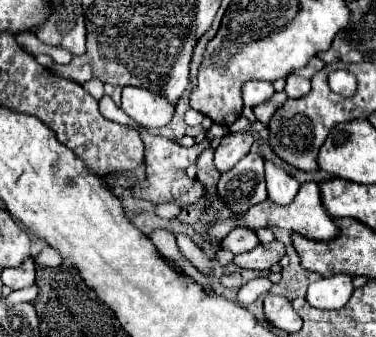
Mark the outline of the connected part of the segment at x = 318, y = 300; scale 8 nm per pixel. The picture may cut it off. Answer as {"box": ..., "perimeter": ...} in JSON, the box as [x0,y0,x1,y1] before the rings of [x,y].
{"box":[307,275,353,309],"perimeter":[[[349,275],[323,277],[309,285],[307,301],[317,309],[341,309],[347,305],[353,293],[353,279]]]}

